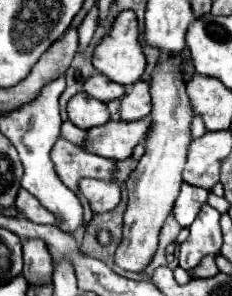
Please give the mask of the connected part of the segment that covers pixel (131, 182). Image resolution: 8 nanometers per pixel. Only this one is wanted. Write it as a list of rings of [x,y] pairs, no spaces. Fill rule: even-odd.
[[[180,56],[160,60],[154,70],[154,78],[150,82],[154,124],[150,136],[144,142],[146,154],[140,160],[138,168],[126,180],[128,208],[124,214],[122,242],[116,248],[116,256],[114,256],[114,262],[128,272],[144,272],[146,266],[152,262],[152,256],[156,254],[156,246],[158,246],[158,232],[166,216],[170,214],[182,184],[186,152],[192,140],[190,122],[194,114],[190,108],[190,98],[186,94],[186,84],[182,84],[182,74],[178,72],[180,72]]]

